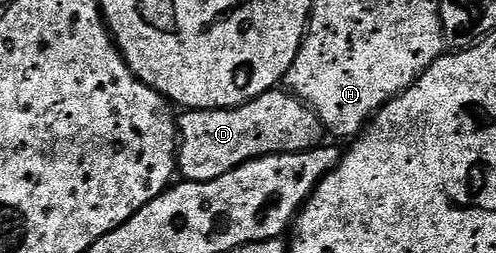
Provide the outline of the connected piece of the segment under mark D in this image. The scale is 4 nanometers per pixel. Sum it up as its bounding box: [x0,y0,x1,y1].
[177,87,322,181]

